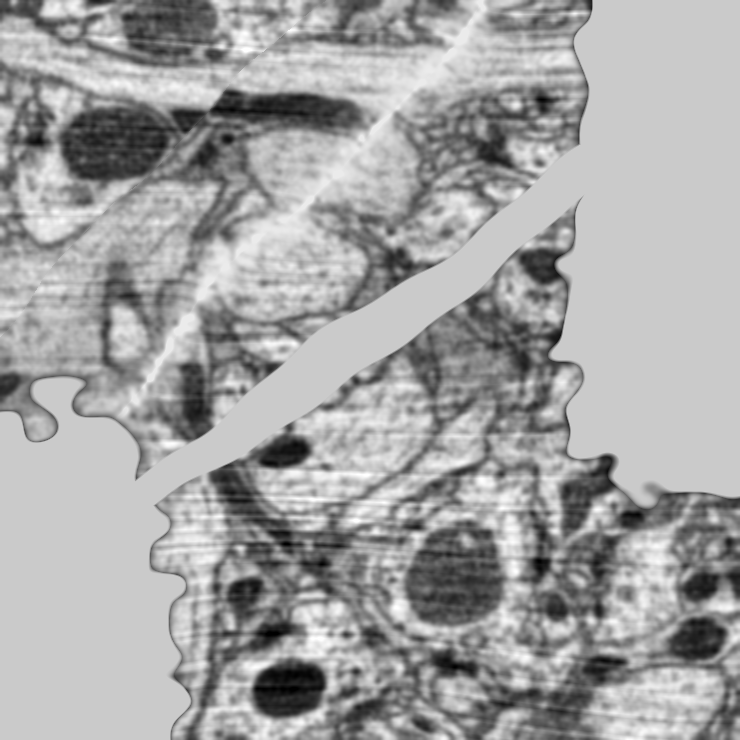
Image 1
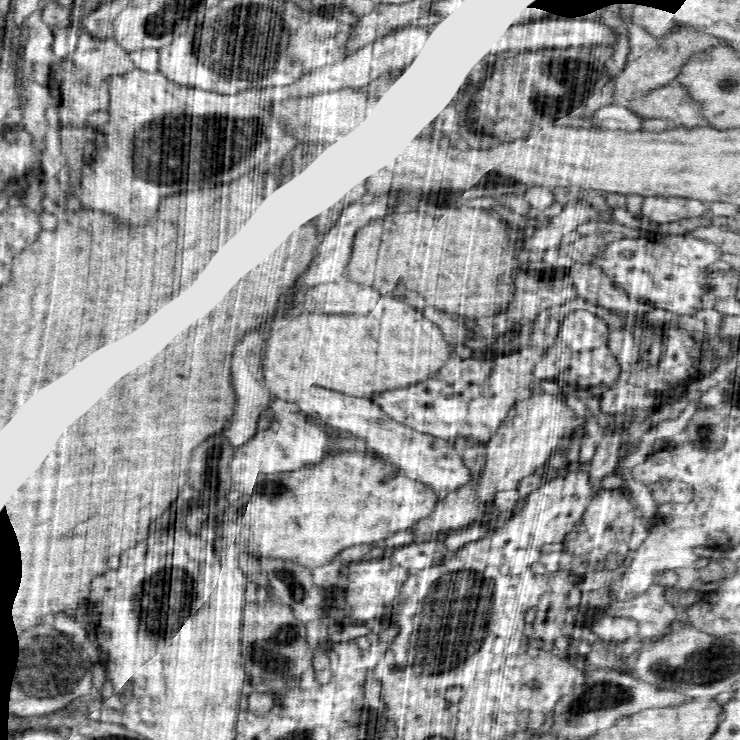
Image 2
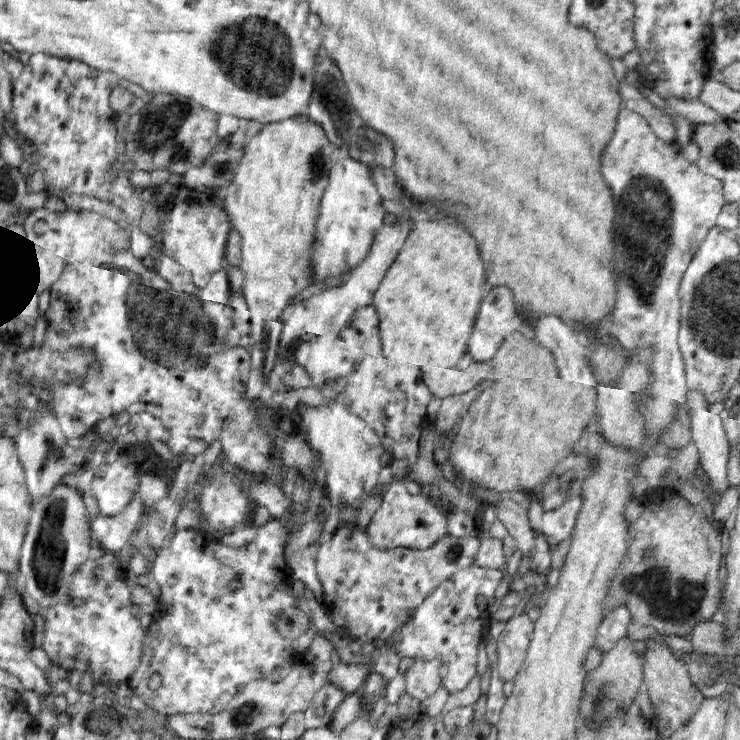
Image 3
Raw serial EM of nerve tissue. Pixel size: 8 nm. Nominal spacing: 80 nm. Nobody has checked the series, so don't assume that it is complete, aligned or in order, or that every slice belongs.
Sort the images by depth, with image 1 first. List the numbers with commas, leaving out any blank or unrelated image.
1, 2, 3

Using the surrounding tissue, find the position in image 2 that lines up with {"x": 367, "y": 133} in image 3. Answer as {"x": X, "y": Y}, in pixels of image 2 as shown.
{"x": 197, "y": 470}

